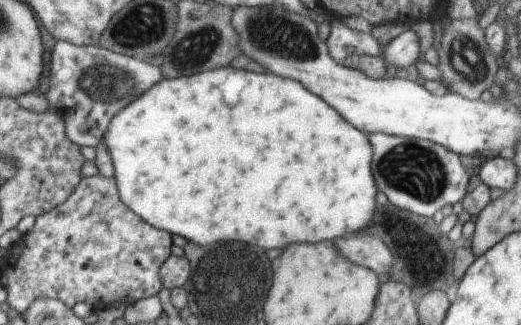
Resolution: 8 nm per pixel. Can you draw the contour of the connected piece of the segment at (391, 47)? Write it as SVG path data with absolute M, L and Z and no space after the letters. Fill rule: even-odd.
M410 29L401 33L384 47L383 59L392 73L398 67L404 69L416 63L420 53L422 49L419 46L418 34L414 29Z

